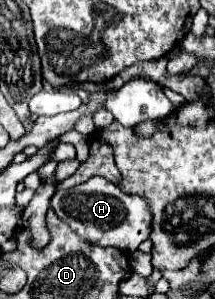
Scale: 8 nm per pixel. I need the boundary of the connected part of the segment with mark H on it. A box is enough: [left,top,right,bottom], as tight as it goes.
[50,177,152,253]

